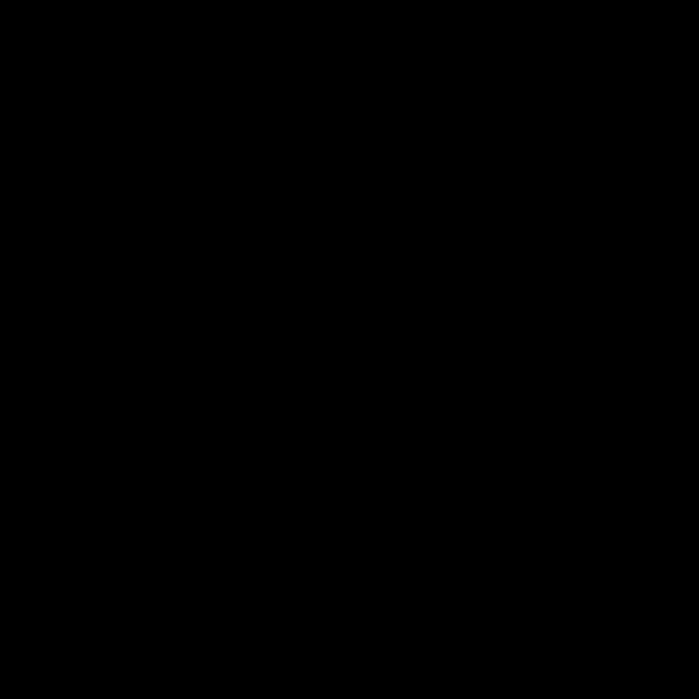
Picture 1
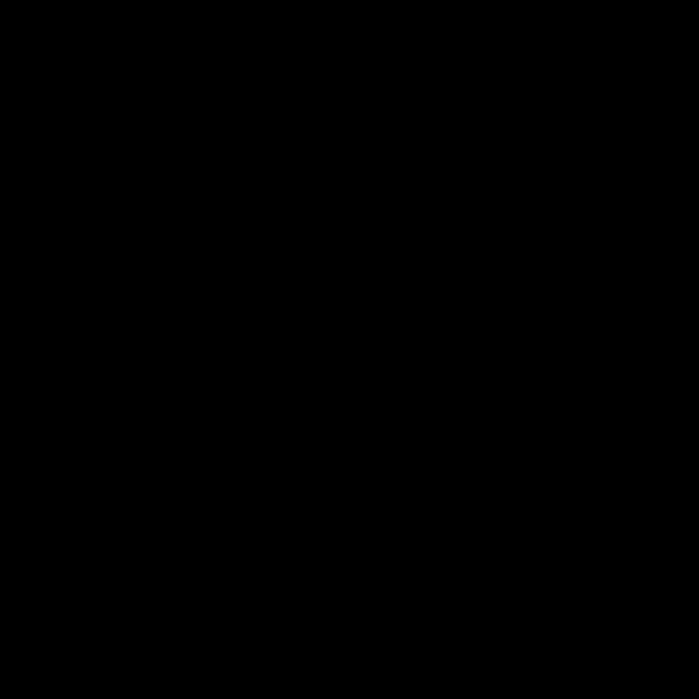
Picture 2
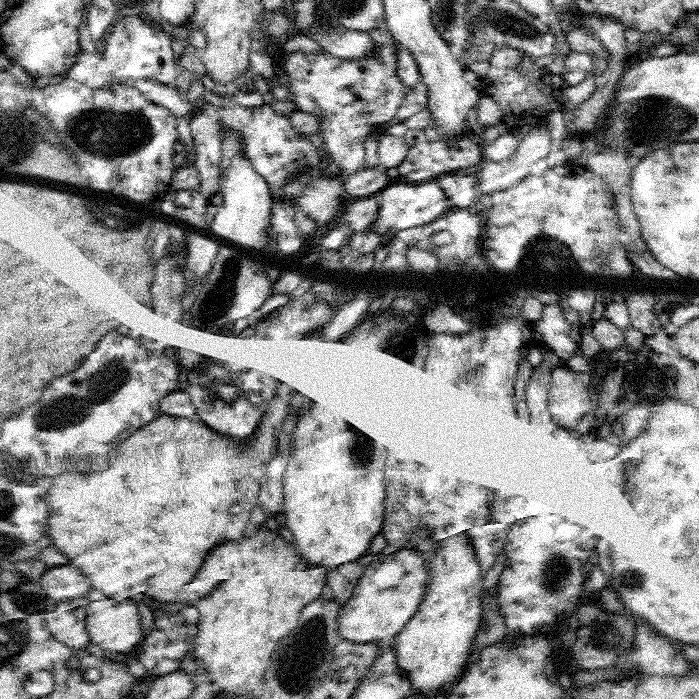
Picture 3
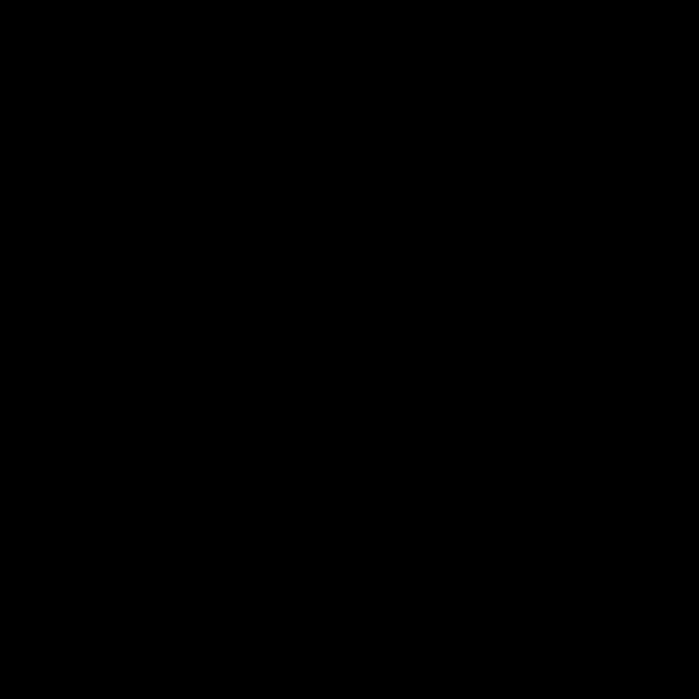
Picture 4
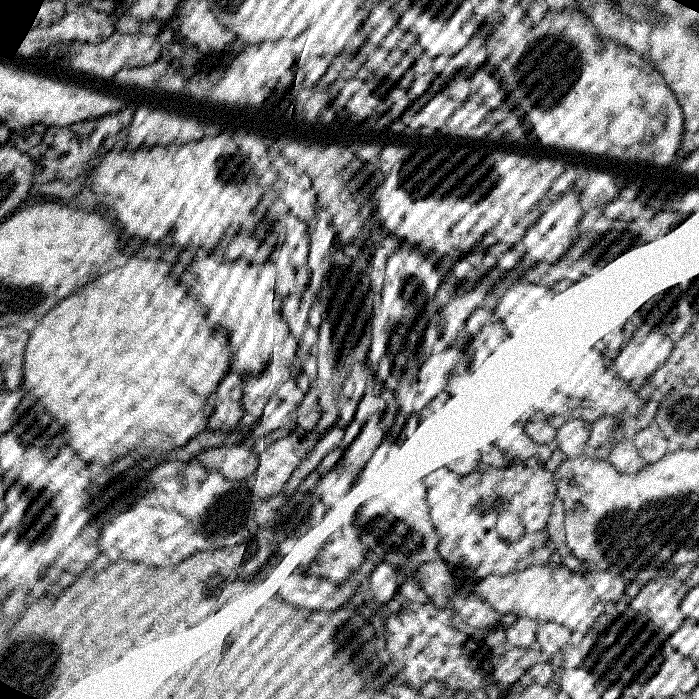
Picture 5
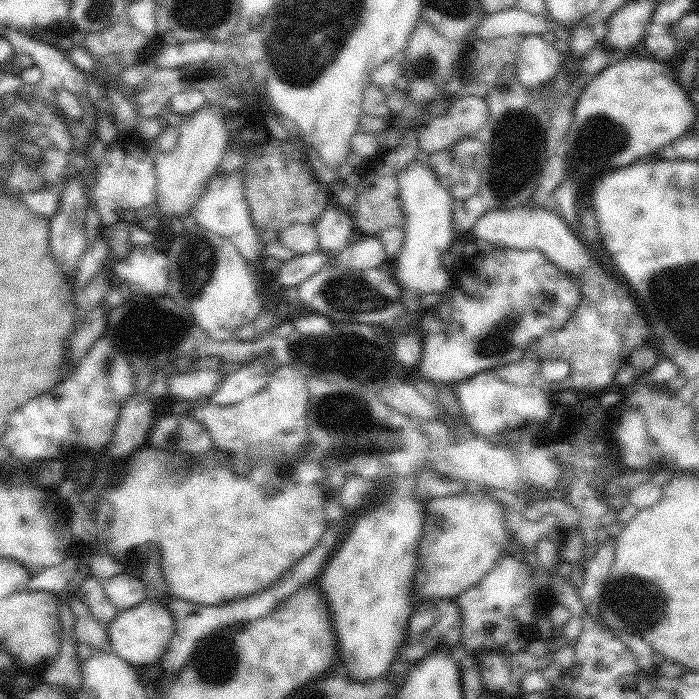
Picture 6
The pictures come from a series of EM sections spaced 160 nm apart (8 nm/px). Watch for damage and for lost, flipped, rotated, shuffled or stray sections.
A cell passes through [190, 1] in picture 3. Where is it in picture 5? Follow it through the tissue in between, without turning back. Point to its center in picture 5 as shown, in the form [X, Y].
[579, 685]

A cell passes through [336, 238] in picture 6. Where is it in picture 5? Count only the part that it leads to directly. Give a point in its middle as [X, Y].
[509, 436]

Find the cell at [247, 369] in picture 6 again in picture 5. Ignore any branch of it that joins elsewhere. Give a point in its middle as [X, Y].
[282, 409]

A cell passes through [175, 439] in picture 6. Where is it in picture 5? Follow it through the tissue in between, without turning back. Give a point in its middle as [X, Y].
[228, 411]

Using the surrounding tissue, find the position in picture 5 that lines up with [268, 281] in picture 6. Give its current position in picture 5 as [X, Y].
[381, 439]

